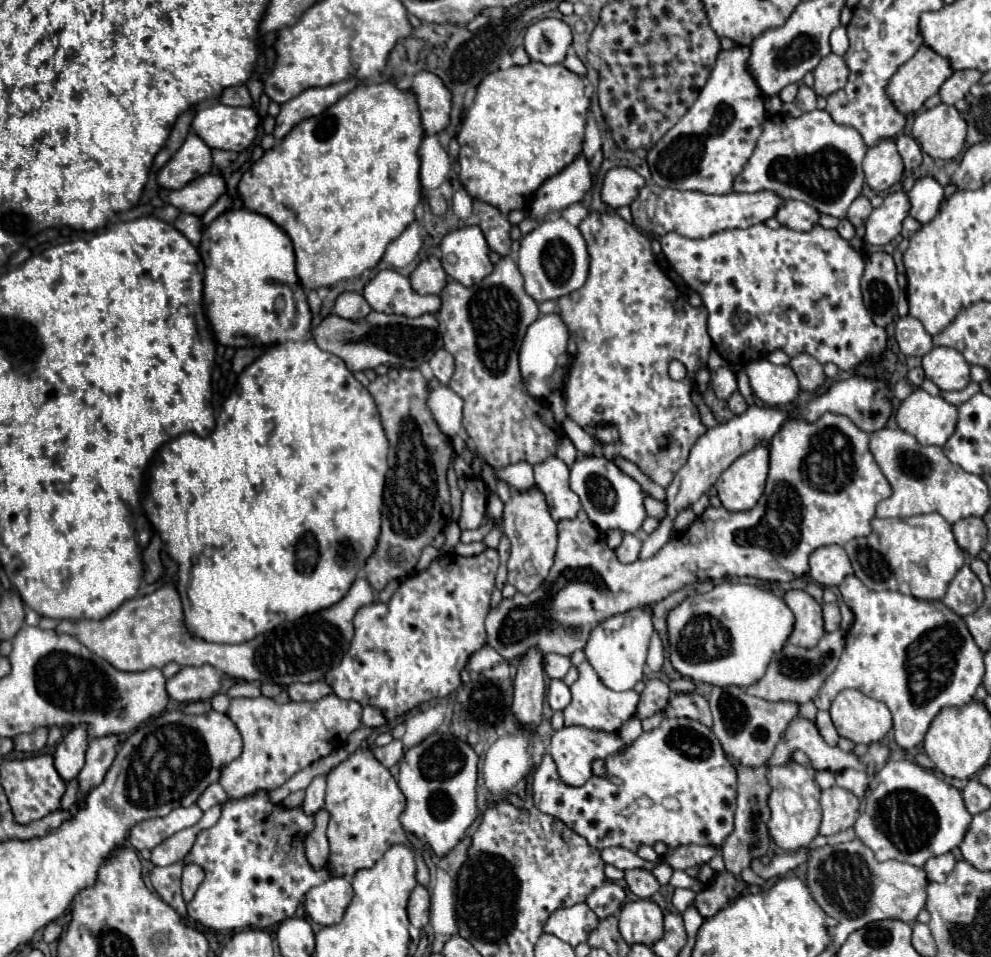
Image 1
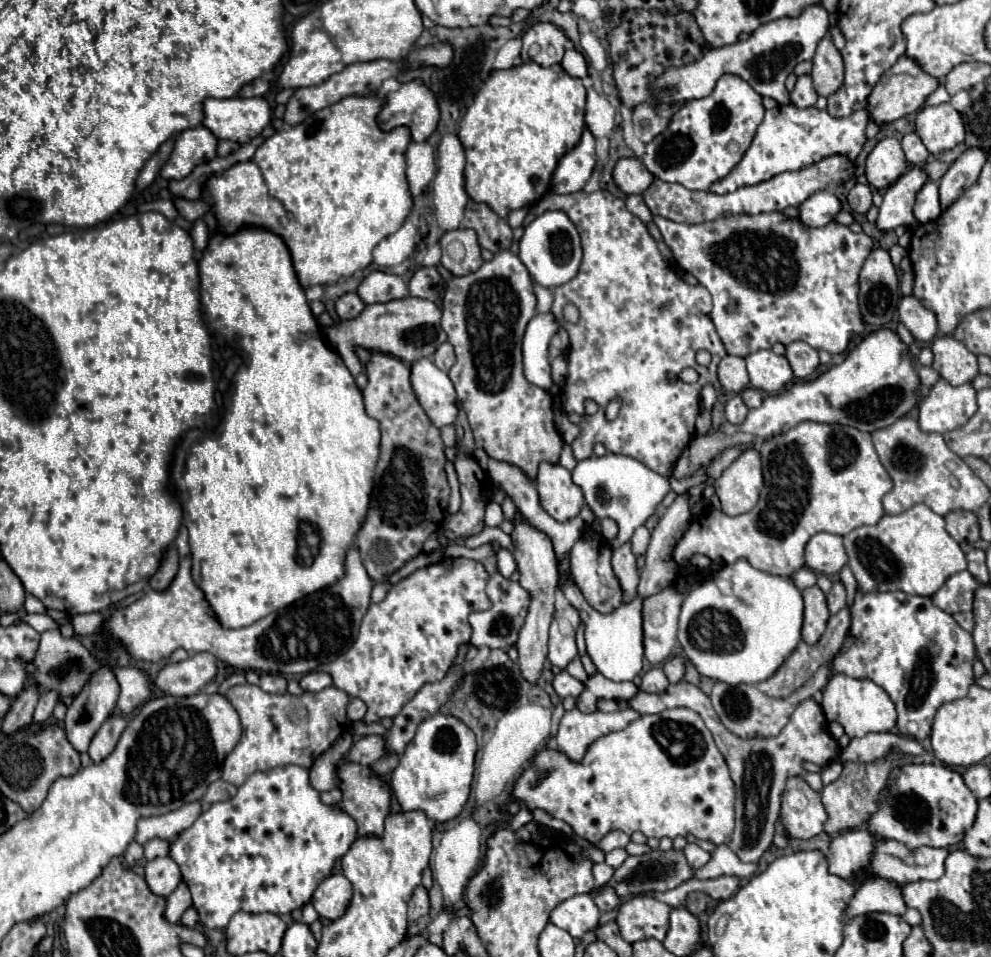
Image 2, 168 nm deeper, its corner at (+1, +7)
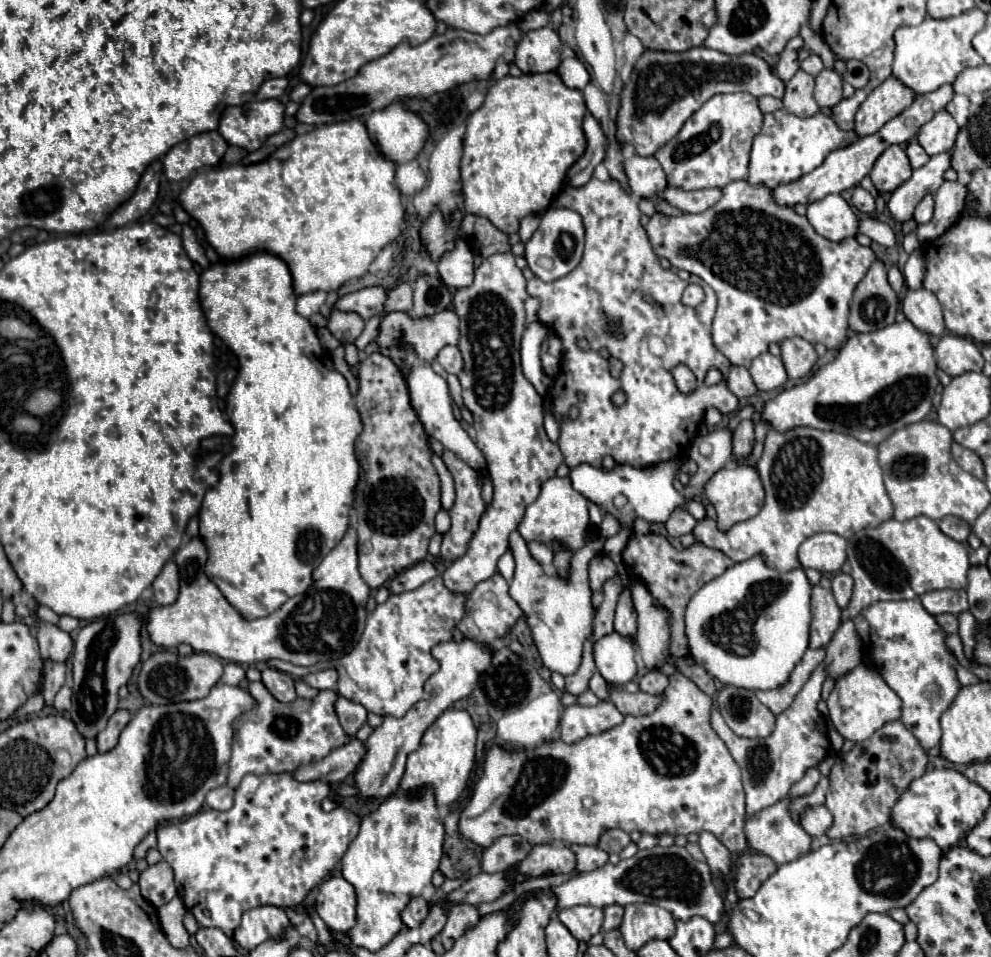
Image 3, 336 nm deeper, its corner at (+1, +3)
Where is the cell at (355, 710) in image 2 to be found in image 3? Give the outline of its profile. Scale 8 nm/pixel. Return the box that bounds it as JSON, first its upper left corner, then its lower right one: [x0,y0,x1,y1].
[334,697,366,737]

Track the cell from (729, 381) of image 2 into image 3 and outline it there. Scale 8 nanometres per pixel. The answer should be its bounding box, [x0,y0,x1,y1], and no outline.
[726,367,758,399]

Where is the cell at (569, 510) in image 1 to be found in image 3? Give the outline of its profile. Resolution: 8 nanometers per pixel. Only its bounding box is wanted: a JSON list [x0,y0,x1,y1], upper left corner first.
[518,477,590,551]

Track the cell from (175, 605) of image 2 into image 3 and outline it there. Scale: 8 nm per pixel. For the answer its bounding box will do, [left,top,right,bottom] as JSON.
[148,525,370,665]

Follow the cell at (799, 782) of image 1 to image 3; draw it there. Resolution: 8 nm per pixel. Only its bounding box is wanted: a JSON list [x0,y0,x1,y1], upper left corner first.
[800,805,832,837]

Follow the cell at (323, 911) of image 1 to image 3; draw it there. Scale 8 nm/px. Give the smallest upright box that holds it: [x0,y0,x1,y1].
[316,875,356,933]

